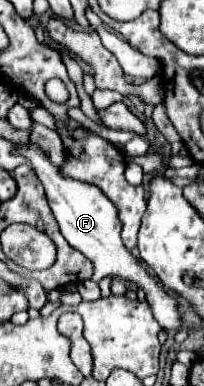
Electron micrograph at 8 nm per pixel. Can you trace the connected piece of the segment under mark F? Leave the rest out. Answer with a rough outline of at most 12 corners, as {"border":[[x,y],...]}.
{"border":[[32,143],[18,153],[42,181],[66,241],[106,275],[144,289],[156,321],[180,327],[176,301],[120,239],[96,185],[64,179]]}

